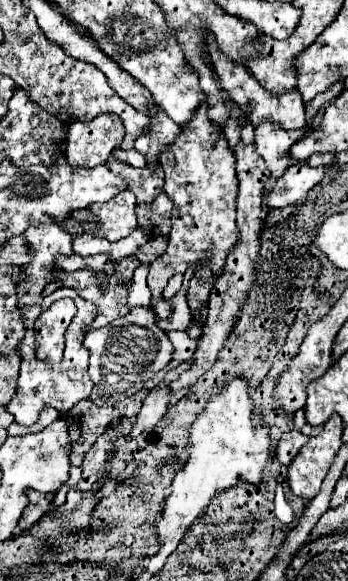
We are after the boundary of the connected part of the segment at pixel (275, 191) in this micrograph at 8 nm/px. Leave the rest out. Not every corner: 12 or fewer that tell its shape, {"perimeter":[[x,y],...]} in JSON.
{"perimeter":[[293,164],[271,186],[267,204],[299,202],[323,180],[323,168]]}

